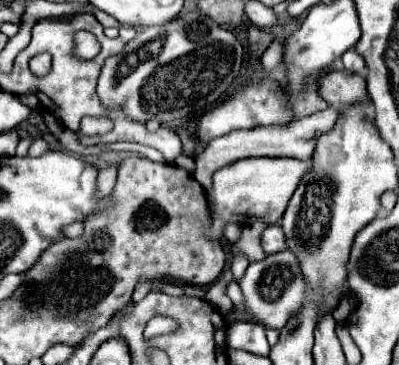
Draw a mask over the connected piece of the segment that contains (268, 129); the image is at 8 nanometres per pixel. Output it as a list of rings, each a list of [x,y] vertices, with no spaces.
[[[327,108],[323,112],[317,112],[313,116],[307,116],[307,118],[301,118],[301,120],[293,120],[289,124],[283,124],[283,126],[257,126],[257,128],[251,128],[251,130],[233,130],[231,134],[225,134],[225,136],[219,136],[215,140],[209,142],[209,146],[199,154],[195,156],[195,180],[201,182],[201,186],[205,190],[211,190],[211,176],[227,166],[227,164],[233,164],[237,160],[243,160],[243,158],[249,158],[249,156],[295,156],[295,158],[311,158],[313,152],[315,152],[315,144],[319,140],[321,134],[329,132],[335,122],[339,120],[341,112],[335,110],[335,108]]]

